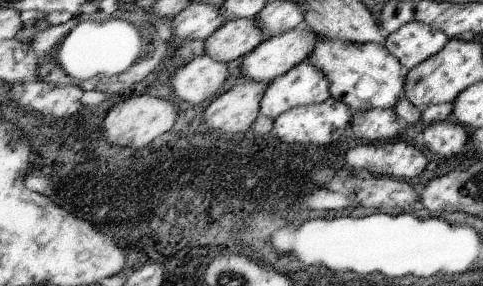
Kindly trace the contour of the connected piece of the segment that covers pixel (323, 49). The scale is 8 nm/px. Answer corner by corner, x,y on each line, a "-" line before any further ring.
316,35
316,43
304,59
312,67
320,69
330,83
330,97
346,103
350,111
368,111
368,109
392,109
402,97
404,87
404,69
400,61
386,51
386,47
376,43
350,43
350,41
330,41

